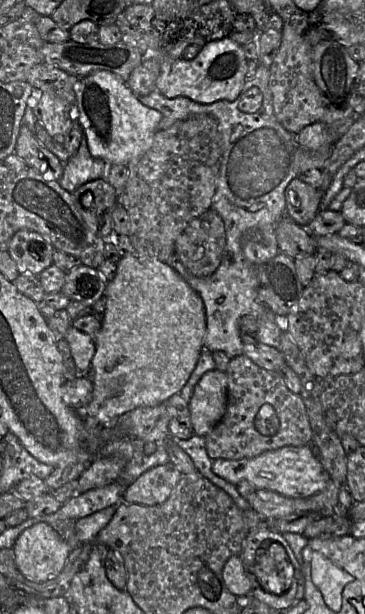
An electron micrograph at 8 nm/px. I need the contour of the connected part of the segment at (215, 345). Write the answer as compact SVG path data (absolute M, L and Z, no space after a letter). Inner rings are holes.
M259 64L255 77L246 80L240 95L233 102L220 100L202 104L187 97L167 98L157 90L145 96L137 96L142 104L162 114L158 130L167 129L177 121L196 114L207 114L217 120L221 134L222 157L211 203L211 208L222 218L226 231L226 245L220 265L209 277L198 278L187 271L177 255L172 255L165 261L199 294L205 308L204 351L180 391L187 403L200 378L206 372L216 369L212 352L223 351L230 359L243 354L239 327L242 316L251 315L258 319L257 342L277 349L280 346L283 320L260 301L255 268L280 252L275 229L280 219L286 215L285 190L299 176L294 162L299 144L296 134L286 130L275 116L269 78L270 69ZM252 88L257 88L262 94L262 105L256 113L246 114L238 109L238 105L245 93Z

